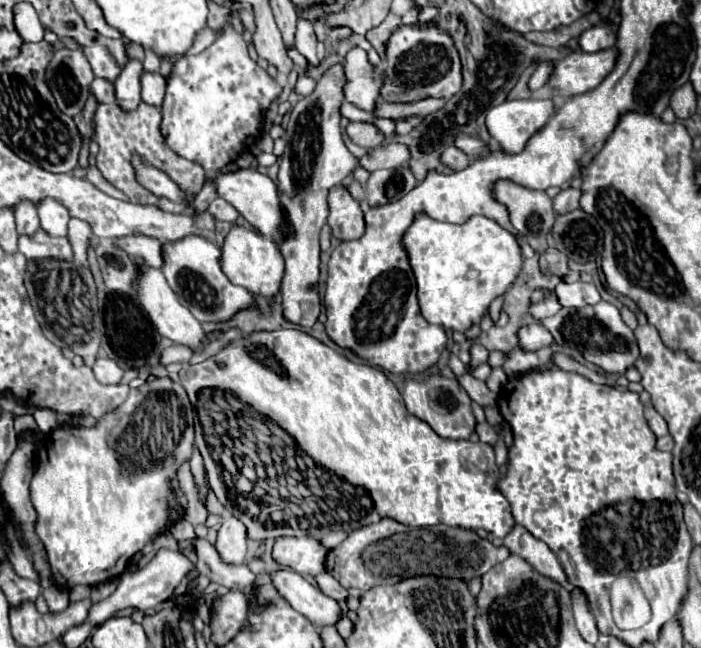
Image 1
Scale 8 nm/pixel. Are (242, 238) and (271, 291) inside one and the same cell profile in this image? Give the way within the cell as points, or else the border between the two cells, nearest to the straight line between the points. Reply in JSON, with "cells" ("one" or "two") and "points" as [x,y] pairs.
{"cells":"one","points":[[248,264],[272,286]]}

